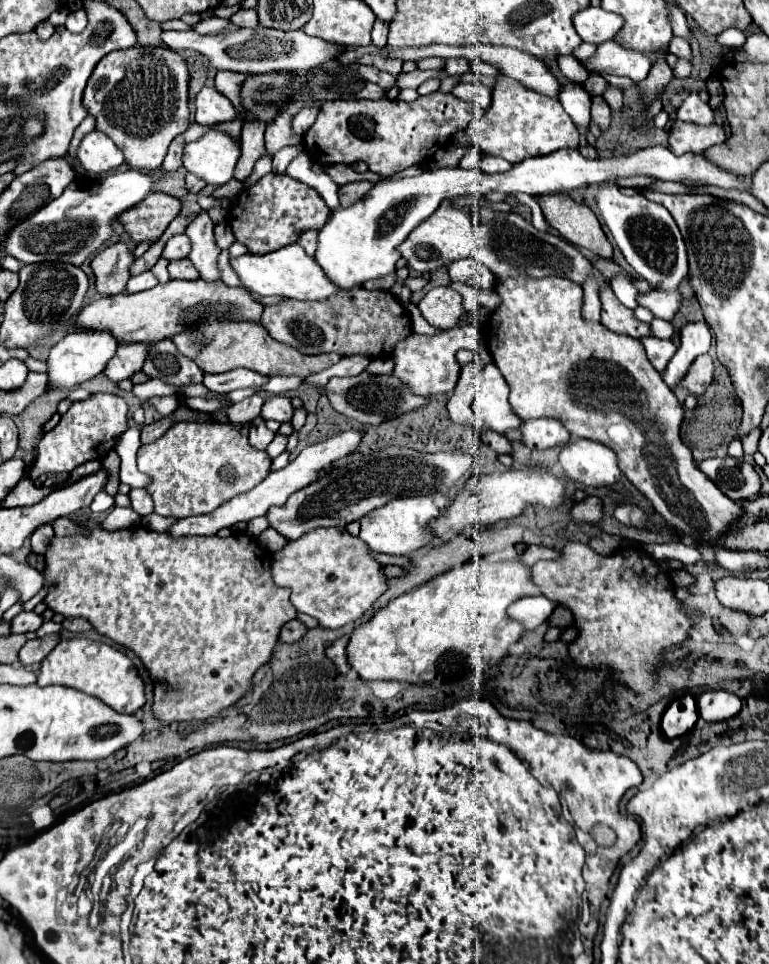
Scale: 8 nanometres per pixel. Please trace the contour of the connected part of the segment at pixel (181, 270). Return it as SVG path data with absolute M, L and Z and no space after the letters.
M190 259L172 261L172 263L168 265L168 271L170 271L170 277L172 277L172 279L188 279L188 281L192 281L192 279L198 279L198 277L200 277L198 271L194 269L194 265L190 263Z

